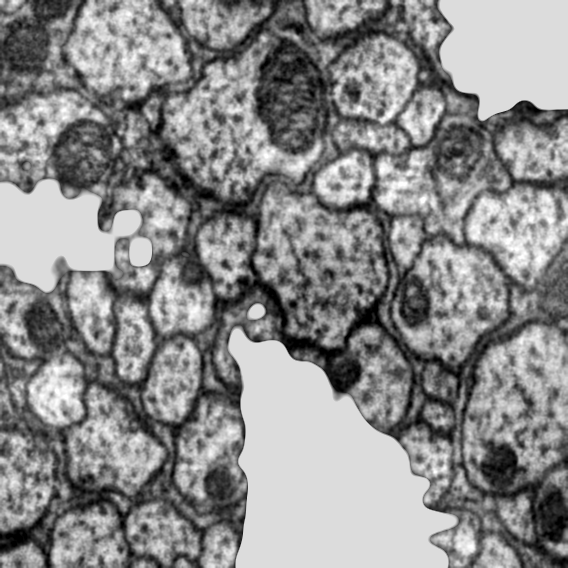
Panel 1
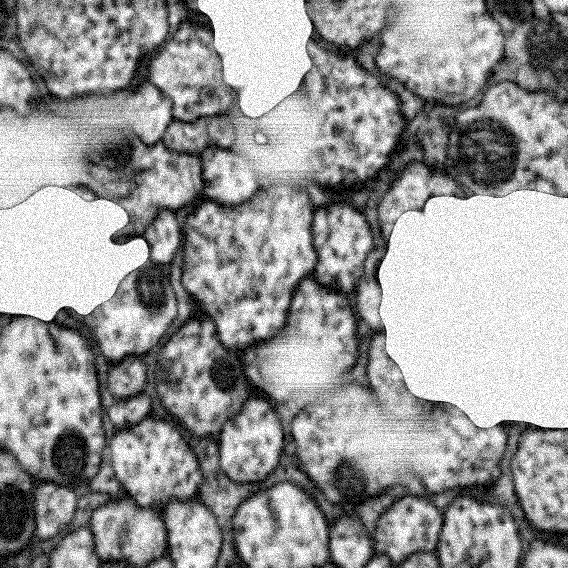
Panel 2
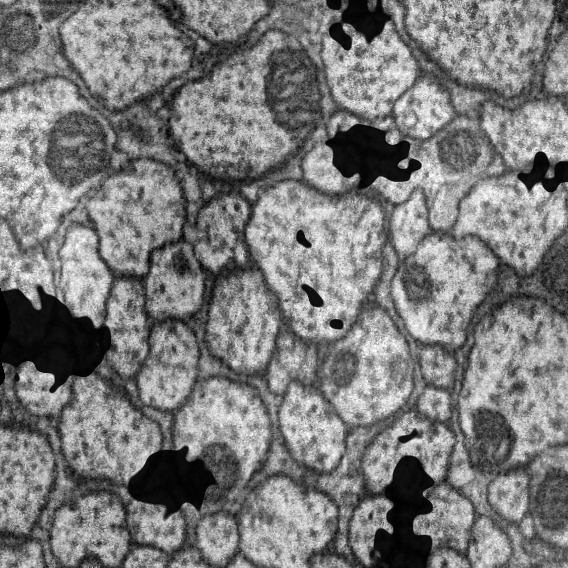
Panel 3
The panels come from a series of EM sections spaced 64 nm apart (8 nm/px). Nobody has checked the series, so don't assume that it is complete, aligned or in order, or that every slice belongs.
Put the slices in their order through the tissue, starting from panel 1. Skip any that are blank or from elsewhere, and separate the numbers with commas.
1, 2, 3

